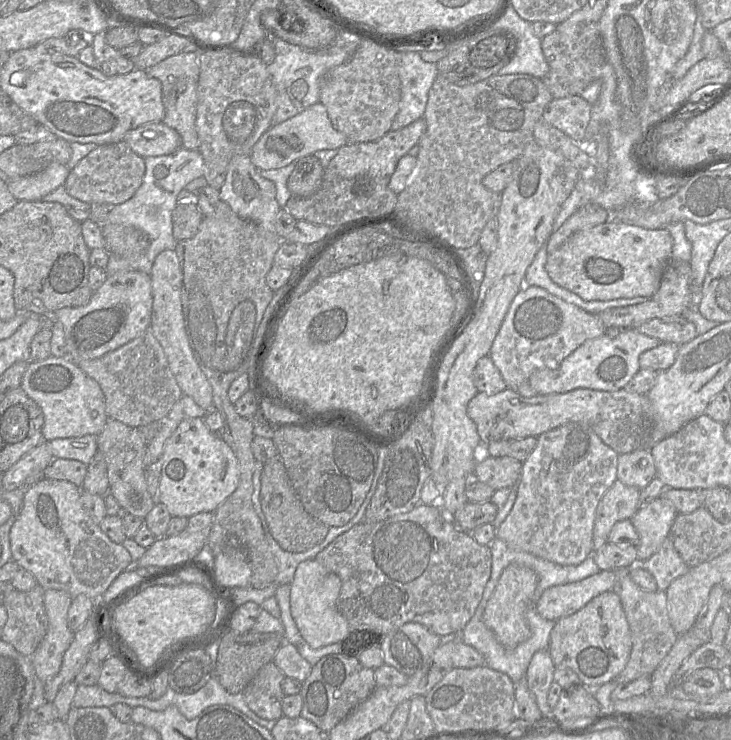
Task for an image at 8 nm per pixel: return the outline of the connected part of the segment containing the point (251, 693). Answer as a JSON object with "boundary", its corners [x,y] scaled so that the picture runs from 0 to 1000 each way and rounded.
{"boundary":[[[371,893],[363,897],[330,935],[339,955],[354,969],[365,973],[380,973],[387,968],[386,920],[390,912]]]}

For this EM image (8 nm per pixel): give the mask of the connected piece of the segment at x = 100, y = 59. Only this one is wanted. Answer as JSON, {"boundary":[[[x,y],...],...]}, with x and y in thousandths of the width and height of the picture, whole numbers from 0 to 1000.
{"boundary":[[[135,43],[124,50],[133,93],[145,103],[175,100],[186,93],[179,81],[170,78],[163,68],[146,59],[144,47],[145,43]]]}

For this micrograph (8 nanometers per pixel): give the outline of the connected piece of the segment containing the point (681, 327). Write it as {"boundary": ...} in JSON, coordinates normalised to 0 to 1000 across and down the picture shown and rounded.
{"boundary":[[[934,426],[895,430],[867,442],[873,449],[899,457],[904,462],[934,466],[956,451],[952,441]]]}

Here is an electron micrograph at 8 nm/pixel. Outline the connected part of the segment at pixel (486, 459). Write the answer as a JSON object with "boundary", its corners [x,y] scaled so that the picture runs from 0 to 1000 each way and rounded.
{"boundary":[[[662,603],[662,612],[653,618],[653,626],[648,631],[646,646],[662,654],[666,654],[676,662],[699,659],[713,645],[715,624],[700,618],[670,618]]]}

